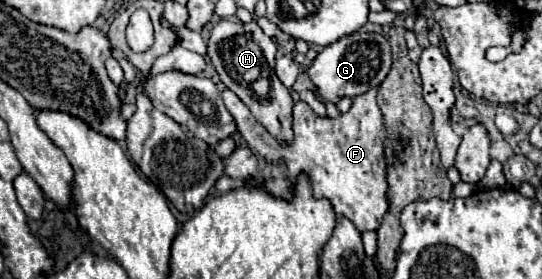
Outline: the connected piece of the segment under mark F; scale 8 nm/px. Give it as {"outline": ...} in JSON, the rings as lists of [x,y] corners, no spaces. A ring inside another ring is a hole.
{"outline":[[[377,87],[365,95],[353,97],[351,109],[335,119],[319,117],[305,101],[297,101],[293,105],[293,141],[289,143],[273,139],[273,135],[269,135],[269,131],[253,119],[251,111],[233,91],[225,89],[221,97],[237,123],[237,131],[243,135],[253,153],[259,153],[267,163],[283,161],[289,179],[295,179],[299,173],[307,173],[313,181],[313,195],[327,197],[333,203],[335,213],[347,217],[359,233],[377,231],[381,227],[381,221],[389,211],[389,185],[385,171],[377,163],[377,157],[383,153],[383,115],[375,101]]]}

